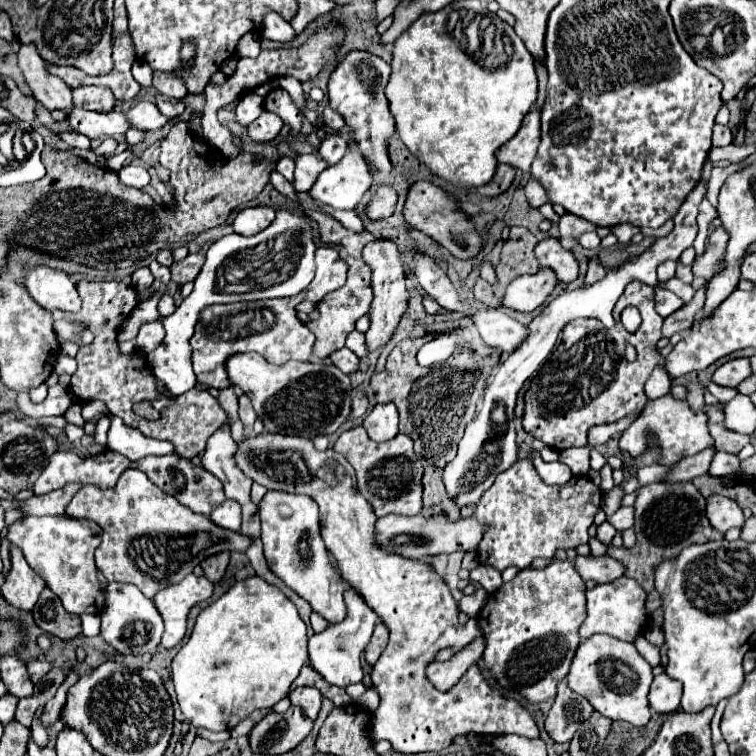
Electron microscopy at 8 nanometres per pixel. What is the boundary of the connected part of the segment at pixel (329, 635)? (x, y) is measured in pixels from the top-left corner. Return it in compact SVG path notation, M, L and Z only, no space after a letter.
M347 587L345 591L345 605L347 605L347 617L345 621L339 621L337 625L327 625L325 631L311 635L309 639L309 663L311 667L331 685L337 687L349 687L353 683L361 683L363 681L363 671L361 671L361 653L367 647L375 623L377 623L377 615L369 609L369 605L365 605L365 599L353 589Z

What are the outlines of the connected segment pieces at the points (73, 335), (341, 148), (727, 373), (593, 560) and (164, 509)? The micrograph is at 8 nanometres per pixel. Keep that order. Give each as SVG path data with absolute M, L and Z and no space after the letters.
M55 321L55 333L59 343L66 340L77 341L81 348L84 346L79 339L79 335L85 329L85 325L79 325L79 323L69 323L69 321Z
M329 137L329 139L321 141L317 153L321 153L321 159L327 161L327 165L339 163L343 159L343 155L347 153L347 141L343 137Z
M731 359L723 363L715 373L713 373L713 383L723 385L723 387L737 387L743 379L751 375L751 365L749 359Z
M577 555L573 565L575 565L575 569L577 569L577 573L581 575L583 581L593 579L595 583L615 581L625 571L623 565L617 559L611 559L607 555L603 555L603 557L593 557L593 555L583 557L583 555Z
M125 469L113 489L99 489L93 485L81 487L65 515L91 519L101 525L103 541L95 551L95 563L107 581L133 583L149 599L163 587L179 583L193 571L203 559L221 551L249 549L249 537L221 529L205 515L193 513L181 505L173 495L167 495L153 485L145 473L137 469Z

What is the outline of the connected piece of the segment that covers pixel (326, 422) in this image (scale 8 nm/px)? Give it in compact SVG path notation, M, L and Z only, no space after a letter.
M237 353L225 361L225 369L231 385L241 387L251 399L257 417L269 433L299 435L307 439L331 435L351 413L351 383L335 365L319 361L287 361L285 365L271 365L259 353Z

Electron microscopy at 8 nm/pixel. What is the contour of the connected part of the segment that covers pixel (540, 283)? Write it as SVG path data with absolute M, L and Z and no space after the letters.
M539 269L535 275L521 275L511 281L503 307L515 311L535 311L557 287L557 275L551 269Z

